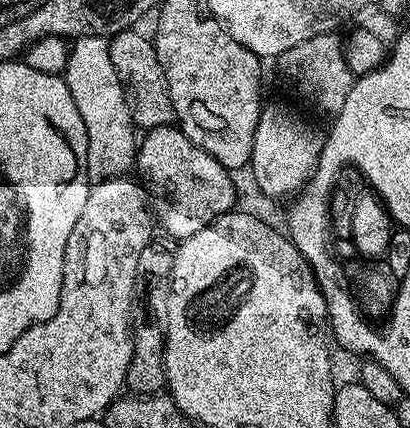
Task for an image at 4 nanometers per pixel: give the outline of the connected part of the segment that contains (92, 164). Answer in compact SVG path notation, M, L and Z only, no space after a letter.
M101 37L78 38L67 54L65 80L77 111L81 111L81 123L85 123L88 178L96 182L124 176L135 163L137 130L131 122L123 84L113 67L110 44Z

